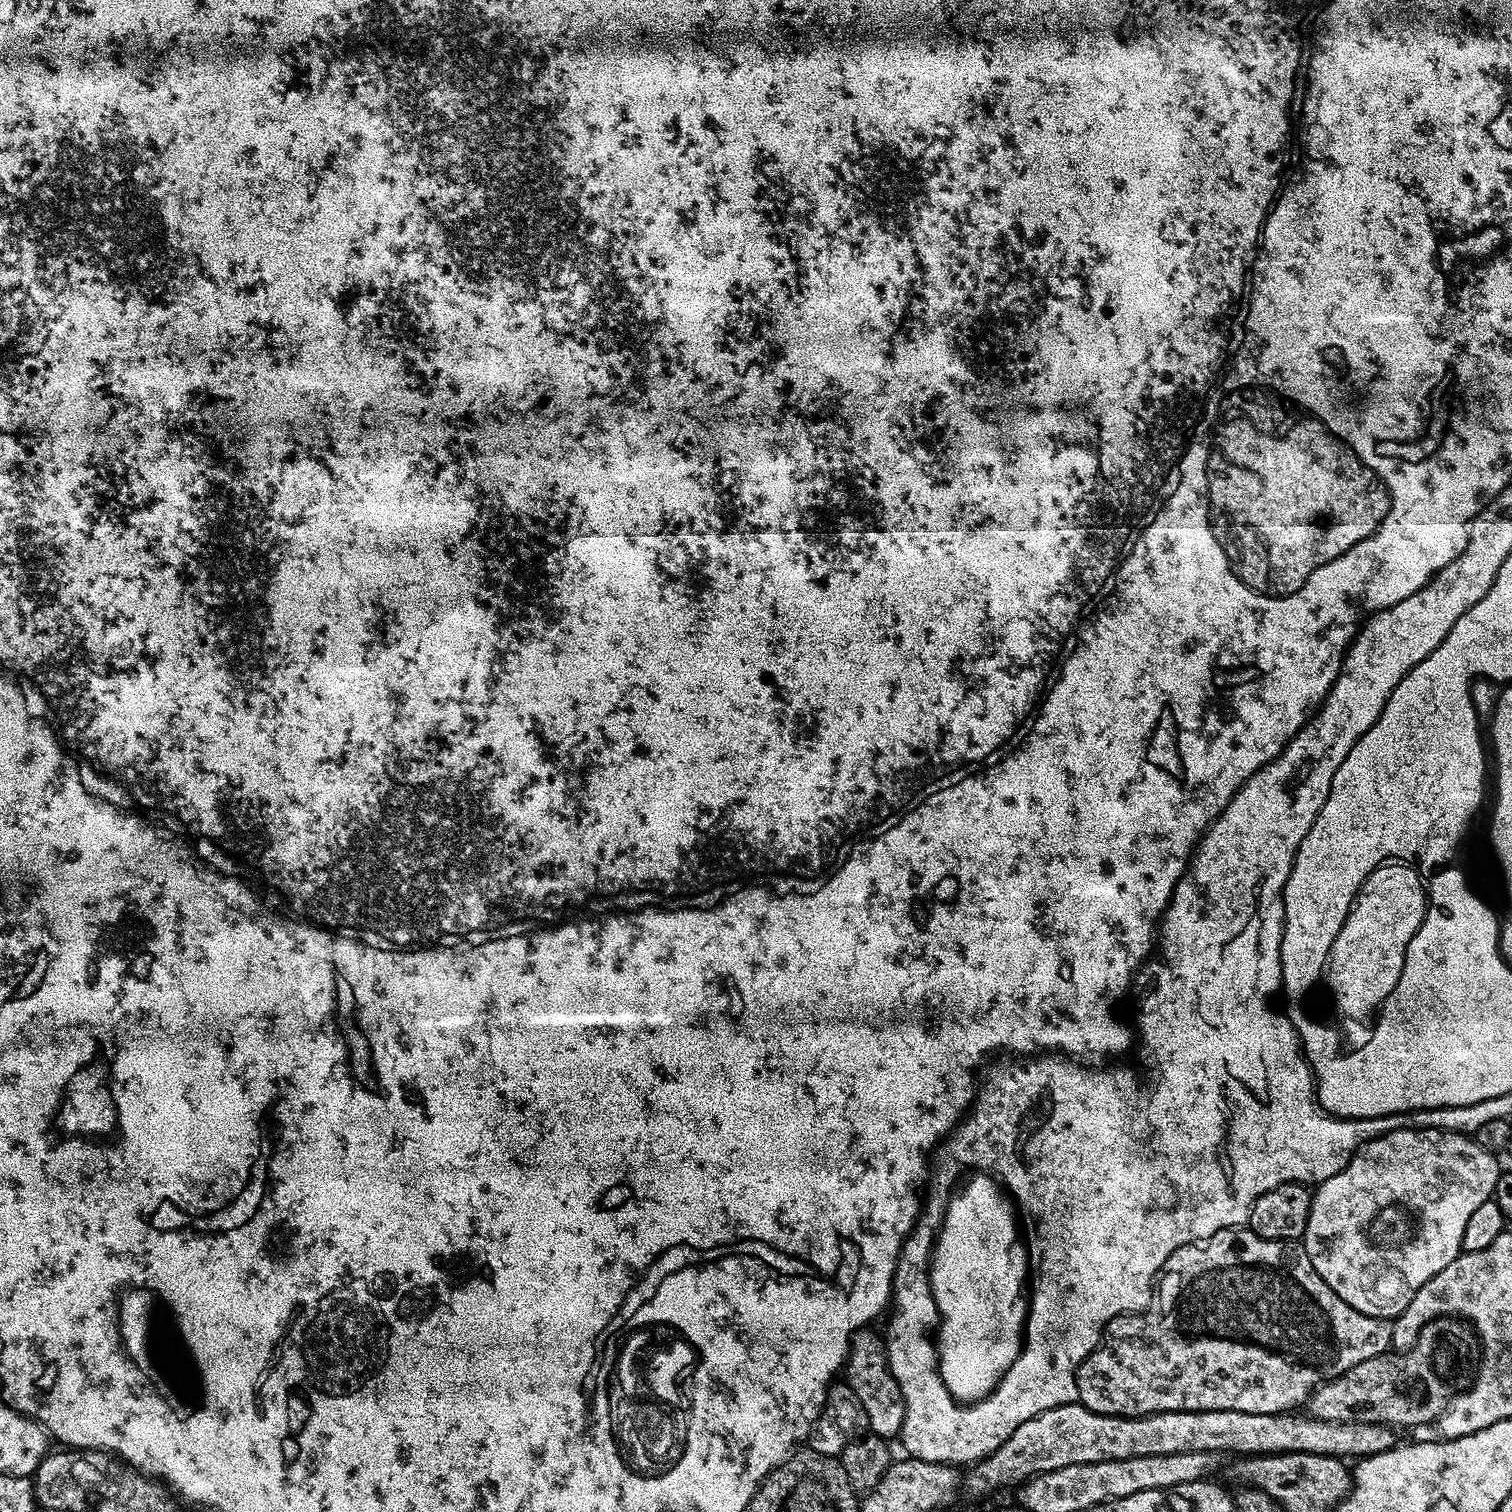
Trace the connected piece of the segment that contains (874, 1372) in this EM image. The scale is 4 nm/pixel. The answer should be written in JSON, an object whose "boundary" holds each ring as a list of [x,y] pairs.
{"boundary":[[[875,1327],[857,1328],[852,1333],[852,1341],[848,1343],[846,1359],[846,1382],[854,1394],[858,1394],[858,1402],[862,1402],[862,1410],[866,1410],[868,1432],[883,1438],[899,1437],[904,1421],[904,1399],[902,1390],[888,1369],[888,1354],[884,1351],[884,1340],[875,1332]]]}

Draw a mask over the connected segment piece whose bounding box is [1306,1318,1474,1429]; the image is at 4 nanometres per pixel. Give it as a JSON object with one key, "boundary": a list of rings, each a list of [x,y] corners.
{"boundary":[[[1441,1318],[1439,1320],[1431,1320],[1426,1326],[1422,1326],[1422,1330],[1418,1334],[1418,1338],[1414,1342],[1414,1346],[1400,1350],[1389,1350],[1382,1356],[1375,1356],[1366,1362],[1358,1362],[1358,1366],[1354,1366],[1350,1370],[1346,1370],[1346,1374],[1336,1376],[1332,1380],[1326,1380],[1319,1384],[1312,1391],[1312,1395],[1306,1401],[1307,1415],[1312,1416],[1315,1420],[1329,1420],[1330,1422],[1350,1422],[1353,1420],[1356,1424],[1387,1424],[1389,1426],[1399,1426],[1401,1429],[1412,1428],[1415,1424],[1424,1424],[1427,1420],[1435,1421],[1440,1413],[1448,1407],[1450,1397],[1453,1395],[1454,1388],[1451,1388],[1444,1379],[1448,1376],[1448,1371],[1455,1366],[1456,1360],[1464,1360],[1472,1352],[1472,1344],[1474,1348],[1474,1332],[1465,1321],[1459,1318]]]}

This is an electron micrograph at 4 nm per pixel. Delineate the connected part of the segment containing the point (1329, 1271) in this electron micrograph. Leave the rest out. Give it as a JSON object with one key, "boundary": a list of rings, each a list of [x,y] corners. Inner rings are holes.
{"boundary":[[[1401,1126],[1398,1130],[1366,1142],[1344,1169],[1334,1174],[1334,1178],[1319,1181],[1318,1187],[1312,1192],[1310,1218],[1306,1222],[1302,1243],[1310,1262],[1314,1262],[1314,1270],[1318,1270],[1318,1274],[1322,1274],[1322,1282],[1326,1282],[1326,1286],[1330,1286],[1330,1290],[1334,1290],[1334,1294],[1338,1294],[1342,1302],[1354,1306],[1354,1310],[1370,1314],[1379,1320],[1395,1320],[1402,1314],[1402,1310],[1406,1310],[1406,1306],[1410,1306],[1414,1294],[1418,1294],[1418,1290],[1422,1290],[1422,1286],[1426,1286],[1426,1282],[1430,1282],[1430,1278],[1438,1274],[1438,1270],[1446,1270],[1446,1266],[1450,1266],[1450,1262],[1460,1256],[1462,1233],[1466,1231],[1467,1220],[1478,1206],[1492,1199],[1492,1191],[1502,1171],[1501,1165],[1496,1165],[1496,1160],[1497,1157],[1487,1152],[1471,1135],[1463,1132],[1444,1132],[1441,1128]]]}

